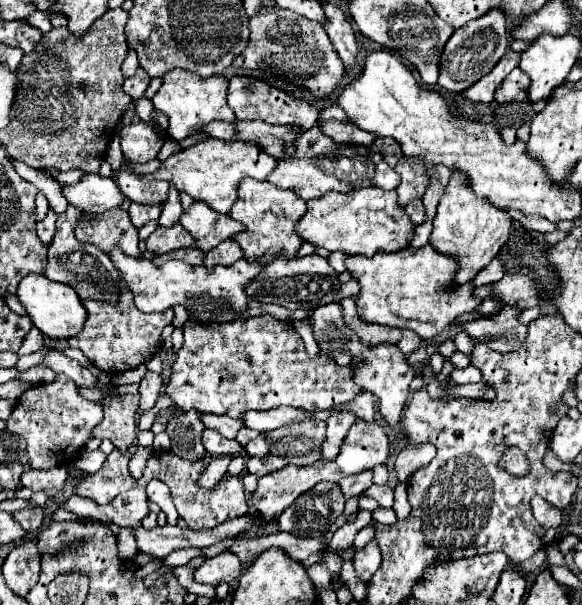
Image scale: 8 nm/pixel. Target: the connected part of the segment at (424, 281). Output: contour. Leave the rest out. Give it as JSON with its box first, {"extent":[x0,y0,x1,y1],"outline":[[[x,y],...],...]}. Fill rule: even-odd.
{"extent":[344,245,482,341],"outline":[[[424,245],[420,249],[406,247],[394,253],[378,253],[370,259],[364,255],[350,255],[344,263],[352,279],[360,283],[356,309],[362,321],[398,329],[412,329],[420,339],[426,341],[436,333],[448,329],[458,315],[470,313],[482,303],[472,295],[472,283],[454,287],[452,275],[456,261],[438,253],[430,245]]]}

